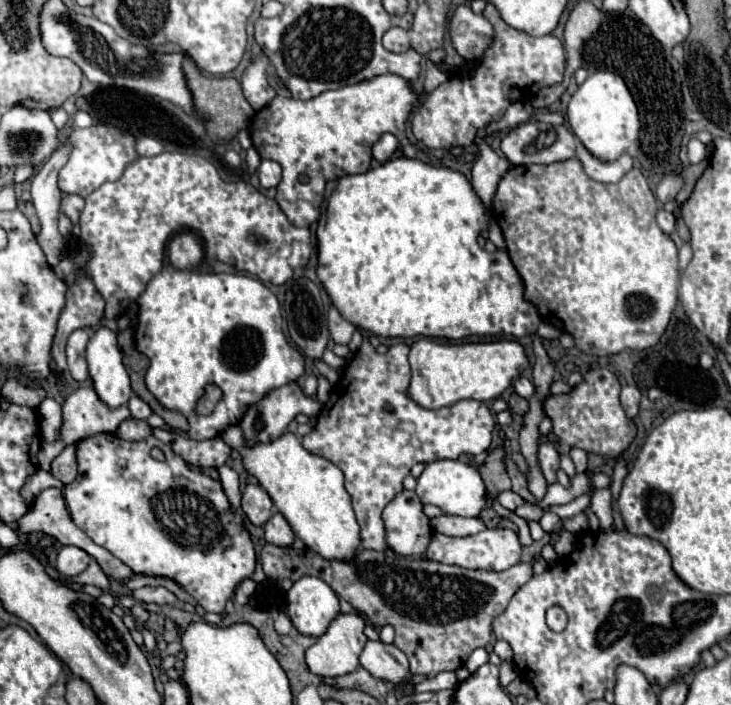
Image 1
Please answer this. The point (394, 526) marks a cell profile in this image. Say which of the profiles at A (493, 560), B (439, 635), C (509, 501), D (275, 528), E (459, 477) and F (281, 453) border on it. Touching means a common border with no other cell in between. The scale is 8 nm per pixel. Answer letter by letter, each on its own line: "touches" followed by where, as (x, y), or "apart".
A: touches (429, 544)
B: touches (405, 555)
C: apart
D: apart
E: touches (418, 497)
F: apart

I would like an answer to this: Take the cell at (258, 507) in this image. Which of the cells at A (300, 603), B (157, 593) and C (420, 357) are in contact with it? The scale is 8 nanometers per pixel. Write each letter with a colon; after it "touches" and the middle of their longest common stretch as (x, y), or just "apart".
A: apart
B: apart
C: apart

